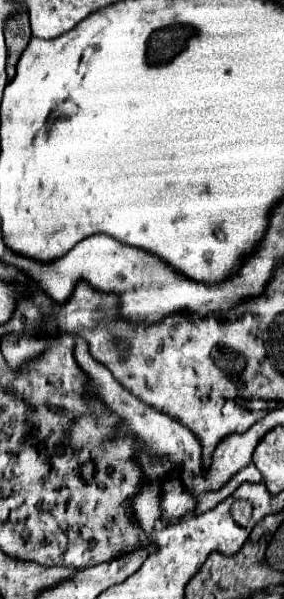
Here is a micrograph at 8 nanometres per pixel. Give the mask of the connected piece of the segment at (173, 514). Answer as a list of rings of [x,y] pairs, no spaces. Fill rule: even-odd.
[[[163,493],[163,523],[181,519],[195,509],[195,497],[189,493]]]

